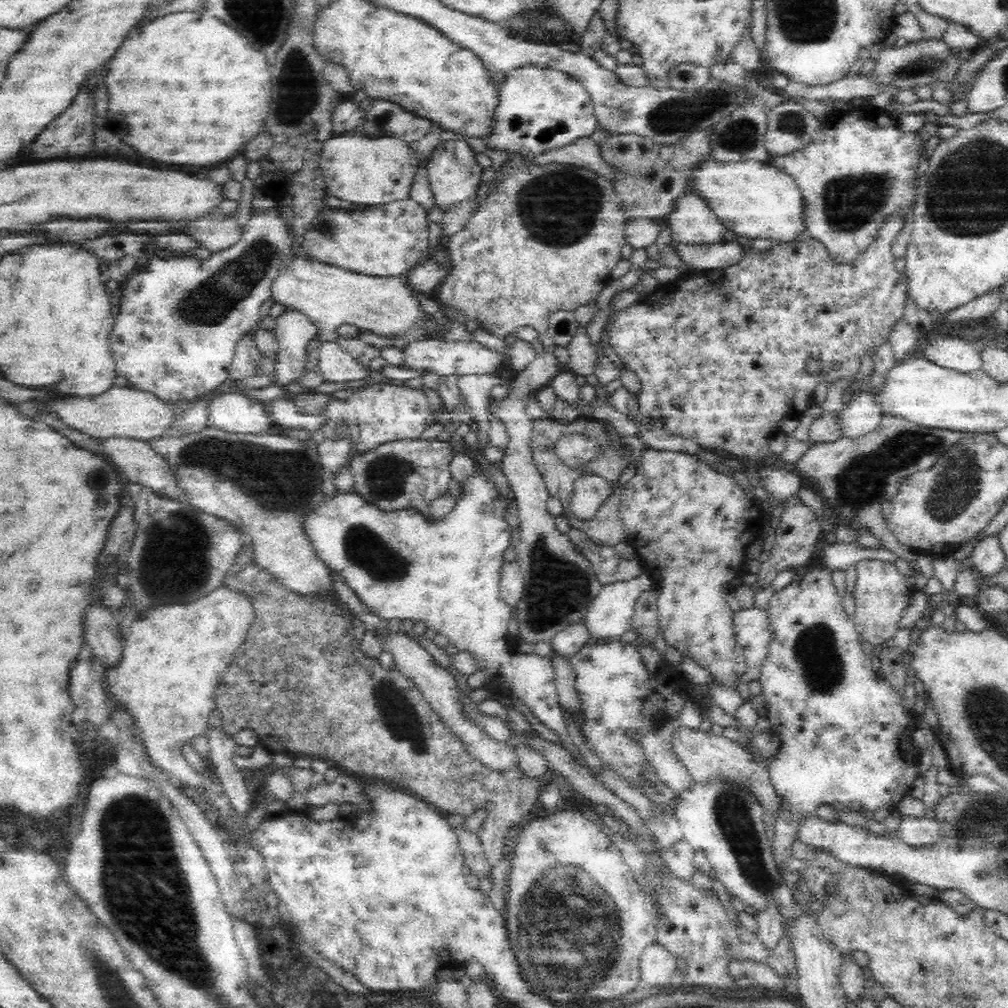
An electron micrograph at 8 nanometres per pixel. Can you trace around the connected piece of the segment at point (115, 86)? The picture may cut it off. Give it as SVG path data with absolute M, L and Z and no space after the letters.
M192 10L164 14L139 27L136 34L122 44L107 66L110 72L105 83L110 86L112 106L107 114L108 124L126 144L140 152L164 162L208 166L236 154L238 148L258 136L266 124L272 100L272 66L264 52L220 18Z

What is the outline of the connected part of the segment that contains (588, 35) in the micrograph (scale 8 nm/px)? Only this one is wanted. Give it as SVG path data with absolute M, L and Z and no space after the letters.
M598 6L592 11L588 22L580 32L582 36L581 52L594 60L600 68L611 71L617 64L613 55L608 54L602 48L601 40L606 33L606 17L604 17L602 9Z

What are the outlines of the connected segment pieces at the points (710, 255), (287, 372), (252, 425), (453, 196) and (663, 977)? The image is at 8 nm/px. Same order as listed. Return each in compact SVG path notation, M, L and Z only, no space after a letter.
M720 241L716 245L700 249L684 248L683 254L685 256L682 261L698 270L724 269L738 265L746 252L746 248L740 242Z
M284 308L274 318L272 330L280 347L280 358L274 364L266 386L284 386L298 376L305 346L318 332L318 326L304 312Z
M238 393L216 395L203 406L203 425L229 433L272 431L261 406L262 403Z
M462 134L462 138L458 138L458 140L441 140L428 158L427 178L432 198L434 198L433 205L442 214L454 210L459 204L475 200L478 194L484 168L476 159L478 152L474 150L474 146L470 147L470 142L466 140L468 137L468 135Z
M655 942L649 944L639 960L639 982L642 988L656 988L670 983L675 971L671 954Z

